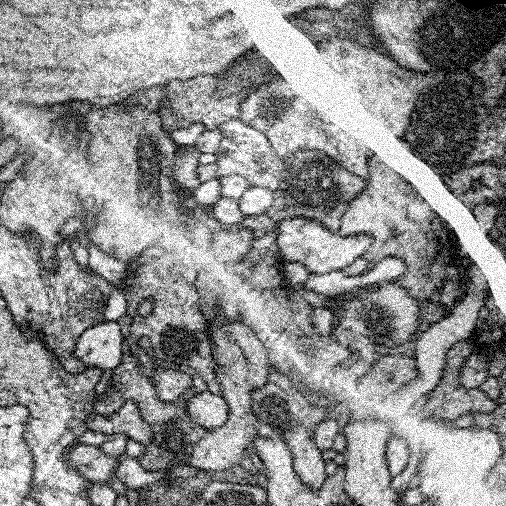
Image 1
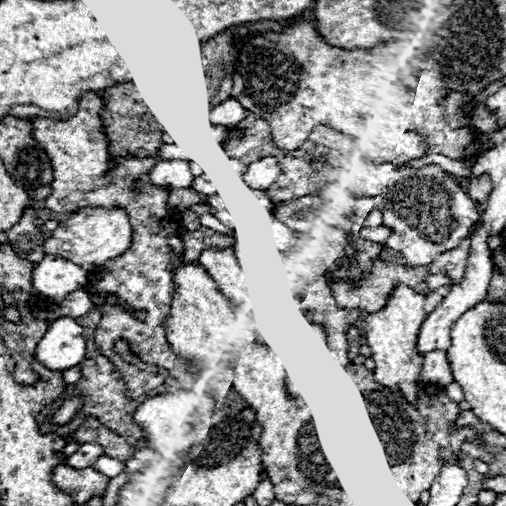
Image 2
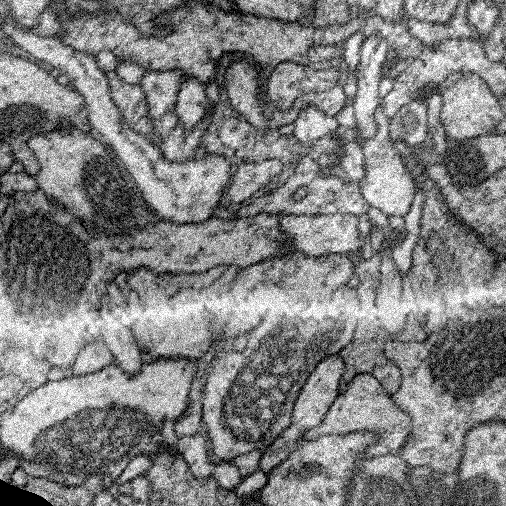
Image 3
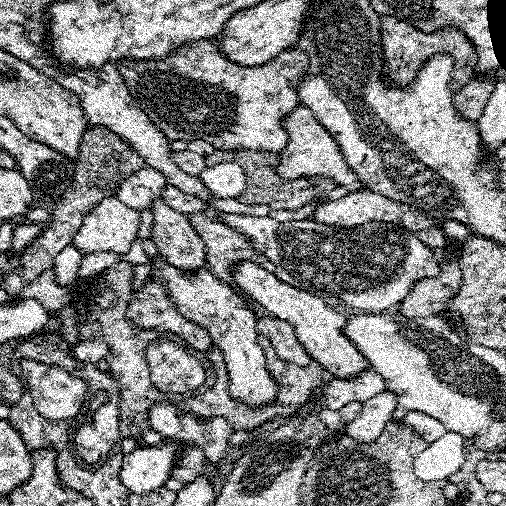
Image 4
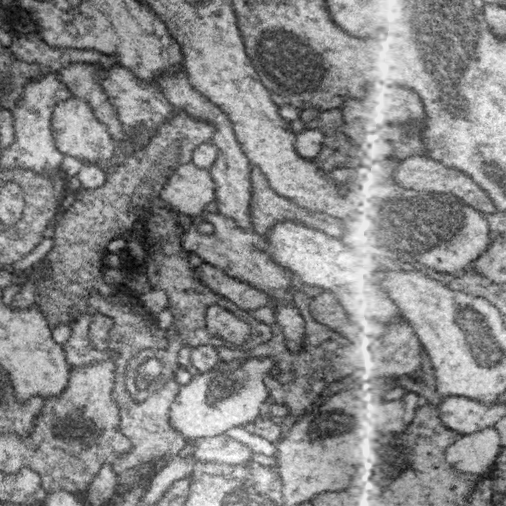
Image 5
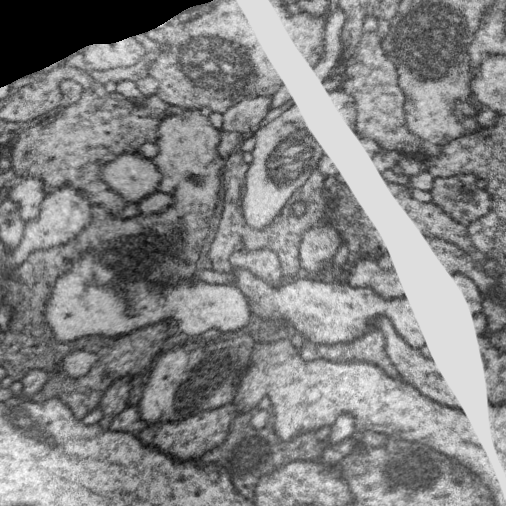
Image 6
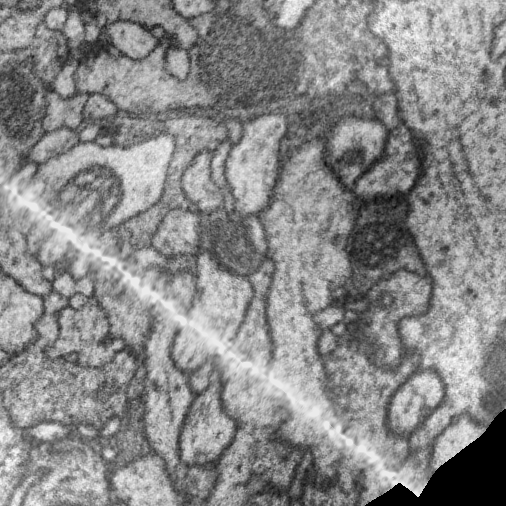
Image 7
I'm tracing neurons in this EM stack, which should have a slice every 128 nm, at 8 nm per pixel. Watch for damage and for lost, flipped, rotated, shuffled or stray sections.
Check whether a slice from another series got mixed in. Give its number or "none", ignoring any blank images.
none

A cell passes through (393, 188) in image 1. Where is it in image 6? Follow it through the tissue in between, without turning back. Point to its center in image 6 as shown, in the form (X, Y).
(299, 482)

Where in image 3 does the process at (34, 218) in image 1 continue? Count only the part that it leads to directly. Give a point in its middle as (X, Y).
(468, 107)

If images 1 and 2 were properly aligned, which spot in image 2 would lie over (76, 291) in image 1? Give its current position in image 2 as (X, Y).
(30, 292)

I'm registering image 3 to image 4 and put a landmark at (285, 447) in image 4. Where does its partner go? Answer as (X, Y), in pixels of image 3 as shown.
(119, 238)

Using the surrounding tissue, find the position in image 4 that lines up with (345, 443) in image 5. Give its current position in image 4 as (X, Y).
(303, 460)

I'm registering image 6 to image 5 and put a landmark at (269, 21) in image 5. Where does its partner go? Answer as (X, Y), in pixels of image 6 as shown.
(449, 495)

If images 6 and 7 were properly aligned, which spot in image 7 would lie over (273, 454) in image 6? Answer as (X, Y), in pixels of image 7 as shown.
(361, 265)

